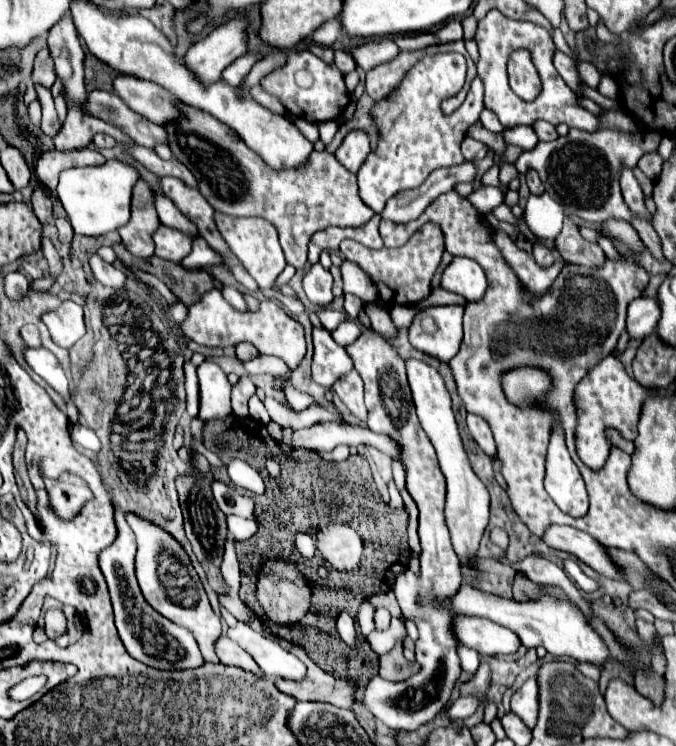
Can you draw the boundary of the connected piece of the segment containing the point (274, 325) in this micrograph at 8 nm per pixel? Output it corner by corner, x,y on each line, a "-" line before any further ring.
210,290
188,308
186,322
180,324
182,332
202,344
202,346
230,346
238,342
254,344
262,354
274,354
286,362
290,370
294,370
302,358
306,356
307,344
304,340
304,328
300,322
290,318
274,300
262,300
258,312
236,312
220,294
220,290

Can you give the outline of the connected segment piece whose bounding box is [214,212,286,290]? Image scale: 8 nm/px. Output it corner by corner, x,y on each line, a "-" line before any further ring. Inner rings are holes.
214,212
214,222
220,236
226,240
228,248
232,250
232,254
242,262
242,266
258,282
258,286
262,290
274,290
276,278
286,266
276,228
268,220
262,220
262,218
232,218
222,212

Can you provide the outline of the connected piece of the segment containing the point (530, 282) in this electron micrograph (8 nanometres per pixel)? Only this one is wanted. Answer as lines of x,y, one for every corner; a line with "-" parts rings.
494,230
492,232
492,238
496,242
496,246
502,250
506,262
514,268
514,272
518,274
522,286
528,290
528,292
534,292
534,296
542,296
548,292
548,288
552,286
552,282
556,280
556,276
560,274
560,270
564,268
564,260
556,260
552,266
544,268
544,266
538,266
538,262
534,260
534,256
530,252
524,252
520,250
514,240
510,240
504,232
500,230

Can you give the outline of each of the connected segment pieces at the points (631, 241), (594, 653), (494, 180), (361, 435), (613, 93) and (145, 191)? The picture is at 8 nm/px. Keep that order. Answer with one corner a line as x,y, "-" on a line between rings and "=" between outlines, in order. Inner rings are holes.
608,220
608,222
606,222
606,232
608,232
608,236
614,236
618,242
626,244
628,250
632,250
632,252
636,252
636,254
640,252
642,242
640,242
640,238
638,238
638,232
636,232
628,222
=
462,584
458,594
452,596
450,604
458,614
464,614
464,616
486,614
482,618
488,618
496,624
502,624
502,626
514,630
526,648
544,646
548,650
548,654
552,654
552,656
566,656
576,662
594,664
598,670
602,670
606,660
610,658
606,644
602,644
600,636
594,634
590,624
582,618
582,612
578,612
578,608
570,602
562,602
552,596
544,596
538,602
516,602
516,600
498,598
492,594
482,594
478,590
=
495,155
494,161
495,161
494,166
491,169
489,169
482,177
482,184
497,186
502,190
502,192
505,195
509,189
507,189
507,187
504,186
499,181
499,178
498,178
498,175
499,175
499,156
498,155
=
324,422
316,424
312,428
294,430
292,434
292,448
308,448
316,452
330,452
340,444
358,446
358,444
370,444
378,448
380,452
386,452
392,458
400,458
402,450
394,440
382,434
374,434
368,428
356,428
350,424
336,424
336,422
=
611,75
605,76
606,77
602,77
597,91
609,99
617,99
620,89
618,80
615,77
609,77
=
138,182
132,192
132,216
130,222
122,228
118,228
120,240
124,248
142,260
150,260
154,254
154,242
152,234
158,228
160,220
154,210
154,196
146,182

